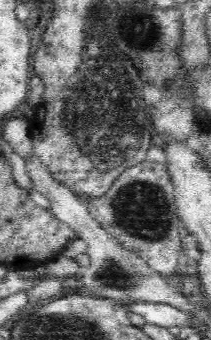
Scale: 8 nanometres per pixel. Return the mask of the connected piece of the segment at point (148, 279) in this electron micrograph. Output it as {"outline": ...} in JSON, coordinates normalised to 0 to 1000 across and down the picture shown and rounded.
{"outline":[[[161,447],[137,465],[118,465],[118,476],[156,553],[232,585],[237,612],[261,635],[365,679],[374,700],[412,715],[422,782],[393,788],[393,803],[374,812],[374,832],[412,847],[412,859],[431,859],[450,874],[545,882],[583,903],[664,885],[782,888],[896,924],[915,921],[924,912],[915,888],[863,868],[853,850],[810,847],[787,829],[791,818],[720,791],[649,744],[602,735],[540,694],[479,671],[431,635],[403,588],[355,576],[303,541],[270,535]]]}

